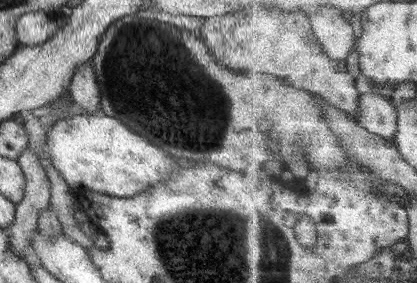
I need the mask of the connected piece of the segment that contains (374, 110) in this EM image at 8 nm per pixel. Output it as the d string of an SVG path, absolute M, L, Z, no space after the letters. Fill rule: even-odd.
M381 90L360 94L360 114L357 123L367 131L395 143L398 133L398 111L390 94Z

